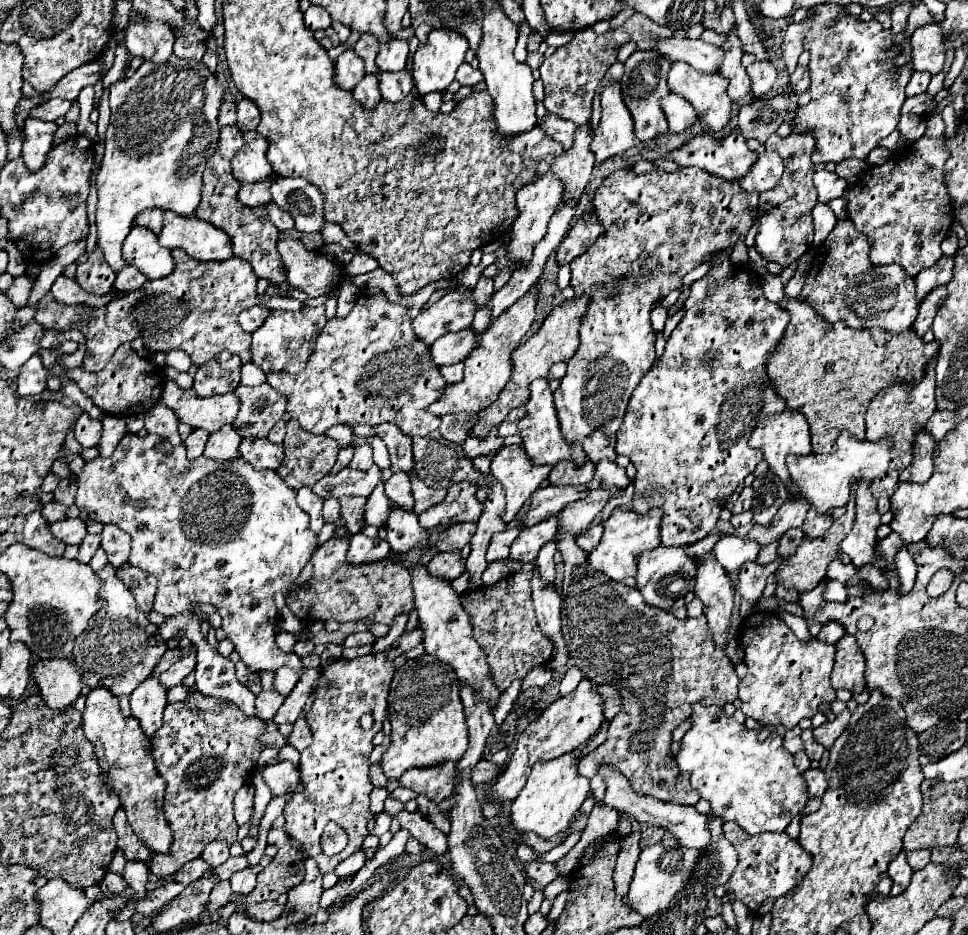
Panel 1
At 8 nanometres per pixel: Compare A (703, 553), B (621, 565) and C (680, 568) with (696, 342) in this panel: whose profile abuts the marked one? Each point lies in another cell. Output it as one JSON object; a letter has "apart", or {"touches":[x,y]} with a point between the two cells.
{"A":{"touches":[700,539]},"B":{"touches":[660,520]},"C":{"touches":[674,545]}}

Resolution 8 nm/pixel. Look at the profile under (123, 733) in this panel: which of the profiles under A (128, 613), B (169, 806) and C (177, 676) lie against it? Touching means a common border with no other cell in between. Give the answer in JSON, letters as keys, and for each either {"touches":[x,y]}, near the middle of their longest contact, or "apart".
{"A":{"touches":[115,698]},"B":{"touches":[157,771]},"C":"apart"}

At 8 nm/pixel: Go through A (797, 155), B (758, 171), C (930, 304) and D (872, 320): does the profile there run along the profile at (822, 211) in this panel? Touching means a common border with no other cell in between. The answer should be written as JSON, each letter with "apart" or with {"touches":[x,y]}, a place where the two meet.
{"A":{"touches":[811,223]},"B":"apart","C":"apart","D":{"touches":[830,232]}}

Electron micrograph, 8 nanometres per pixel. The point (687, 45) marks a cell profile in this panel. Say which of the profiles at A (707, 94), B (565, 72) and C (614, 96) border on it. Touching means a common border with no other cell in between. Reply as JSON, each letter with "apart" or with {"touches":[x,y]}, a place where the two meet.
{"A":{"touches":[694,68]},"B":{"touches":[661,40]},"C":"apart"}

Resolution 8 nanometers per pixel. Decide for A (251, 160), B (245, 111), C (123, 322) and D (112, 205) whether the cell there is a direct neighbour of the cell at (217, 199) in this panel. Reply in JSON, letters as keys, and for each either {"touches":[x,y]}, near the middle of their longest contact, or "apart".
{"A":{"touches":[231,164]},"B":{"touches":[239,129]},"C":{"touches":[248,263]},"D":{"touches":[204,170]}}

